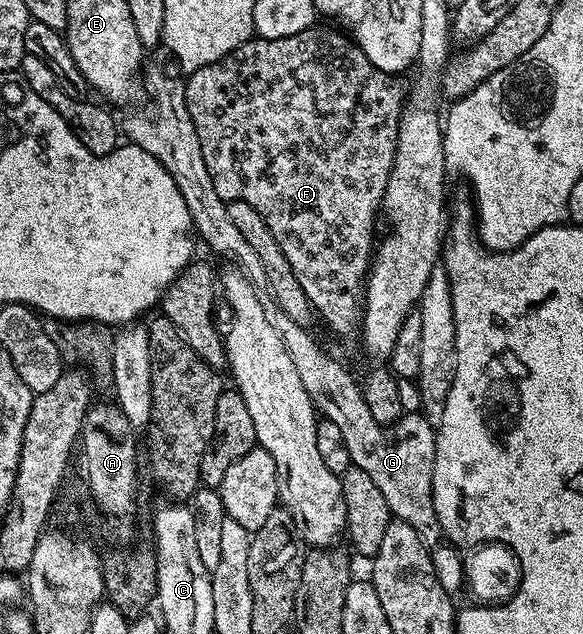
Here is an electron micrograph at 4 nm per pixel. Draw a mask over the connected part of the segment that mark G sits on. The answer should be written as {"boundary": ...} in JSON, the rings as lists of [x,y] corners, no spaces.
{"boundary":[[[155,71],[148,79],[146,76],[145,95],[148,95],[151,100],[144,107],[136,106],[131,109],[136,109],[136,111],[129,112],[124,119],[121,119],[121,131],[126,142],[145,149],[145,153],[153,156],[173,177],[177,189],[181,189],[181,197],[185,197],[185,205],[189,209],[194,234],[201,240],[202,246],[204,243],[213,254],[228,259],[231,262],[228,264],[234,265],[247,278],[249,285],[255,290],[257,301],[261,303],[261,309],[265,311],[265,321],[269,321],[269,325],[273,325],[273,329],[277,329],[277,337],[281,337],[281,341],[285,341],[285,349],[289,349],[289,357],[293,357],[297,377],[301,377],[301,385],[305,385],[305,393],[309,393],[316,412],[322,418],[333,421],[333,425],[341,428],[352,464],[365,469],[365,473],[369,473],[369,477],[373,477],[373,482],[377,484],[377,489],[381,489],[381,493],[385,497],[385,505],[389,505],[394,518],[405,521],[405,525],[413,525],[413,529],[417,529],[423,543],[434,545],[438,539],[441,539],[437,513],[433,509],[433,465],[437,453],[436,427],[431,425],[422,413],[405,413],[396,423],[390,424],[388,427],[373,421],[373,413],[369,413],[369,405],[365,405],[363,400],[363,388],[360,380],[354,379],[337,360],[325,355],[322,349],[315,344],[314,337],[310,335],[312,332],[306,327],[297,325],[297,321],[293,321],[293,317],[289,317],[289,313],[285,313],[281,309],[281,305],[277,305],[277,301],[269,289],[269,276],[265,274],[265,269],[261,266],[257,253],[253,253],[249,241],[245,241],[245,237],[241,237],[237,225],[233,225],[233,221],[229,221],[227,204],[221,197],[217,197],[217,189],[213,189],[213,177],[209,177],[209,169],[205,169],[205,157],[201,157],[201,141],[197,141],[197,129],[193,129],[193,117],[189,117],[187,89],[184,80],[182,78],[170,79],[169,76]]]}

